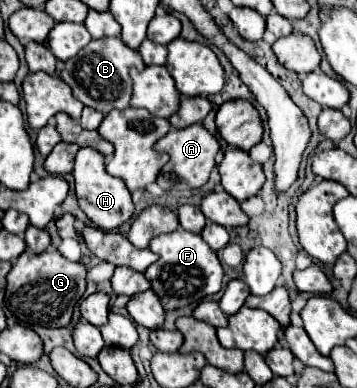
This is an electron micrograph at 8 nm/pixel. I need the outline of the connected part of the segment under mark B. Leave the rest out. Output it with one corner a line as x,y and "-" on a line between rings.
102,37
92,39
78,55
64,63
62,79
72,87
74,97
82,101
86,107
94,107
102,113
110,113
112,109
126,109
132,97
132,67
146,67
138,51
126,47
120,37

